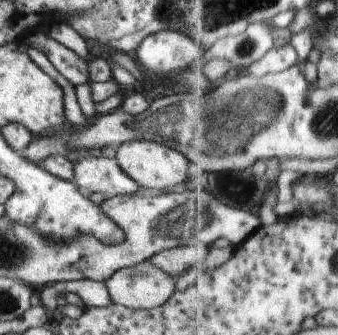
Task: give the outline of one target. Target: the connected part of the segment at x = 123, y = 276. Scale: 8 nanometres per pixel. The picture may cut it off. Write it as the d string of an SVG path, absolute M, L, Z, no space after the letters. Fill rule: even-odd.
M144 261L117 270L104 284L112 303L136 310L150 310L172 298L183 282L164 272L160 266Z

